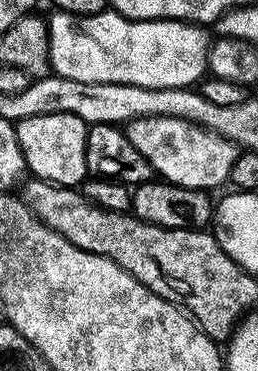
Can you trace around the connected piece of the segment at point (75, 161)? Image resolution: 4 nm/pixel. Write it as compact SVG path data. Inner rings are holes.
M56 113L55 116L28 117L17 124L20 149L24 153L26 170L35 179L57 187L81 188L87 182L88 169L88 126L80 117Z

